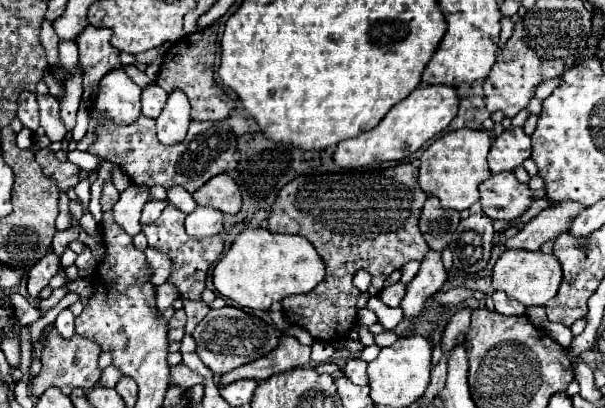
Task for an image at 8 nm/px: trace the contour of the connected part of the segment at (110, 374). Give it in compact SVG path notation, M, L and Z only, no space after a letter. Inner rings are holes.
M108 366L104 372L102 372L102 376L100 376L100 386L104 386L104 388L114 388L116 386L116 382L120 380L120 370L118 368L114 368L114 366Z

